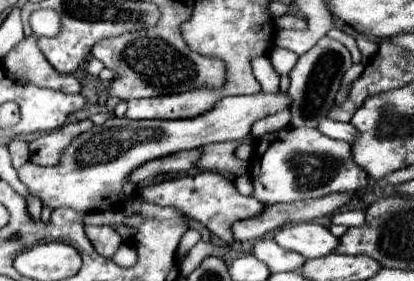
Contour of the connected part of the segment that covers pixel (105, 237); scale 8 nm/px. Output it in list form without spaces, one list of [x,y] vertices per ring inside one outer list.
[[[87,226],[85,232],[95,250],[105,258],[111,258],[115,250],[123,244],[123,238],[111,226]]]

